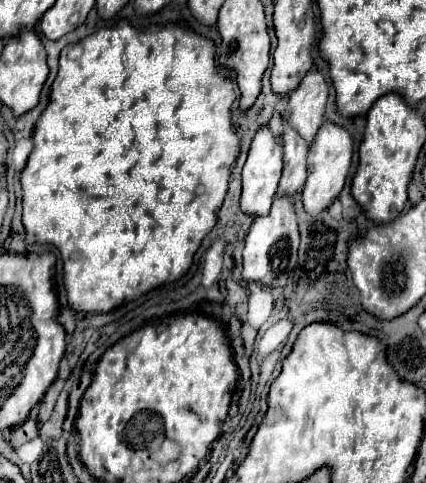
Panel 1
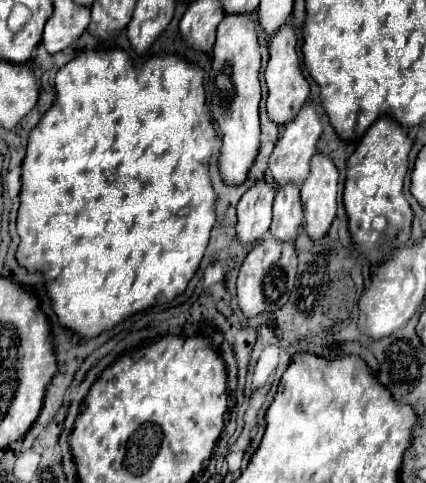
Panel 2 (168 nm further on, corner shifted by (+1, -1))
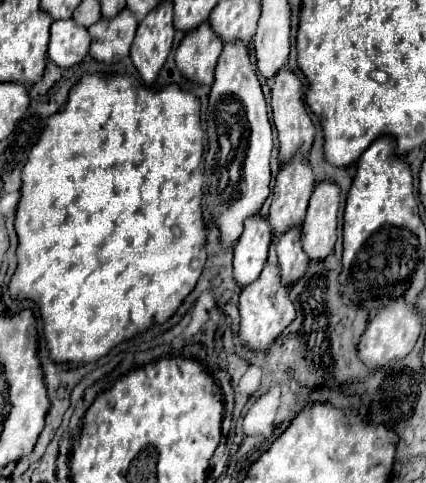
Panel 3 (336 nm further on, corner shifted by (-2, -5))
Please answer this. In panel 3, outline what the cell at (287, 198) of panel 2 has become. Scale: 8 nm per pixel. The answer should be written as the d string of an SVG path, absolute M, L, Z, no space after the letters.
M291 228L277 240L277 256L279 256L279 270L281 280L287 286L293 286L305 274L309 266L309 258L301 248L299 228Z

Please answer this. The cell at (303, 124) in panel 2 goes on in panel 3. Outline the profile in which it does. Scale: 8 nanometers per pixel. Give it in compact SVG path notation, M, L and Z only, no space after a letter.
M295 156L291 162L281 166L275 180L275 194L267 216L267 222L273 230L273 238L283 236L289 228L301 228L311 194L311 166L301 156Z

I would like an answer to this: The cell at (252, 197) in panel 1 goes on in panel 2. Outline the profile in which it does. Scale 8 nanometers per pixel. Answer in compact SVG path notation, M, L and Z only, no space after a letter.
M256 180L238 202L236 234L244 244L260 240L272 222L272 200L276 194L274 180Z

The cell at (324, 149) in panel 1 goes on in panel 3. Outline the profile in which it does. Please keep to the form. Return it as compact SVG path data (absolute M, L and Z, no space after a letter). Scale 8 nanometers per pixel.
M333 182L317 184L301 228L301 244L311 262L321 262L333 252L337 242L337 210L339 186Z

